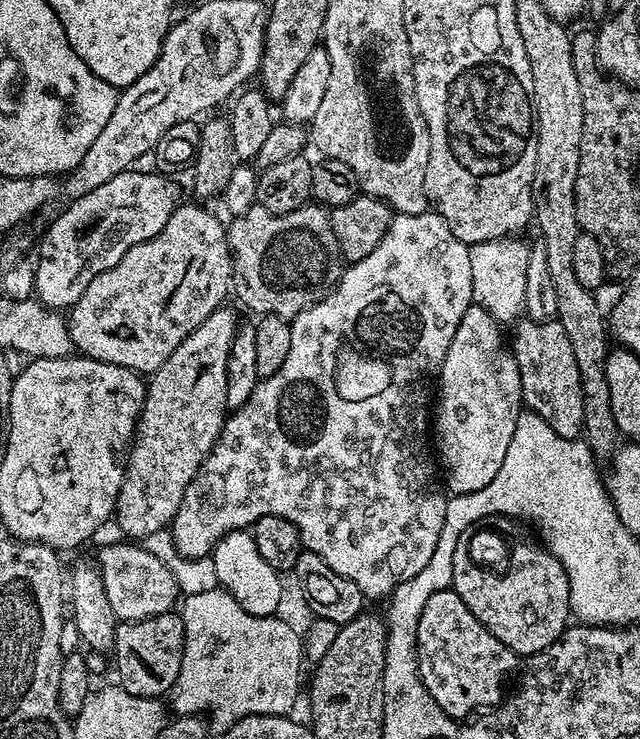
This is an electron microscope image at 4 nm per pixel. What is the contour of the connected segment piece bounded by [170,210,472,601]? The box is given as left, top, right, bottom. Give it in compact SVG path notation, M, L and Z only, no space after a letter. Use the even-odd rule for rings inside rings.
M429 210L409 216L393 215L382 242L378 242L378 246L374 246L374 250L370 250L366 258L362 258L356 264L348 264L340 281L323 300L298 313L290 322L290 355L286 357L286 362L282 362L282 370L278 370L272 376L263 377L246 403L225 419L224 428L216 439L216 445L212 447L212 453L205 460L204 467L190 482L190 486L186 486L186 494L170 525L172 544L181 556L208 556L216 543L228 533L247 529L263 516L281 516L298 526L300 543L307 551L318 554L318 558L322 558L322 562L326 562L326 566L330 566L334 574L350 578L350 582L354 582L354 586L358 586L358 590L362 590L362 594L369 601L380 600L383 596L384 599L391 597L397 584L403 580L412 580L418 574L418 570L422 570L422 566L430 562L430 554L434 554L434 546L438 546L438 538L442 534L448 496L438 475L437 461L430 451L429 437L428 440L424 437L430 432L428 383L431 380L433 383L440 364L446 358L446 350L450 346L454 330L458 330L462 314L466 314L466 310L472 304L468 249L469 245L454 238L448 223L436 215L435 211ZM294 386L302 386L302 394L296 395L294 401L284 401L288 388Z

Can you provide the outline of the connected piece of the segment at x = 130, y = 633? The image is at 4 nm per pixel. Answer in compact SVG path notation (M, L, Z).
M175 611L151 616L145 620L130 620L117 623L116 647L114 649L114 668L120 671L119 683L132 695L164 698L171 693L176 685L178 670L182 666L184 653L184 618Z

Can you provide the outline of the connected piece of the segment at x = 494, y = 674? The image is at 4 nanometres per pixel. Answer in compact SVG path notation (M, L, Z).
M451 590L433 594L422 609L422 618L418 618L416 661L430 698L457 722L471 717L477 710L488 710L499 704L505 695L504 679L518 668L516 653L498 642L498 638L470 614L466 602Z

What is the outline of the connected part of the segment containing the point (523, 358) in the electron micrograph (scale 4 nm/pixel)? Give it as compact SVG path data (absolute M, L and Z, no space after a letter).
M527 318L521 319L515 328L516 333L510 336L510 347L513 358L518 362L523 407L538 414L538 418L542 418L542 422L546 422L554 434L562 434L562 438L567 440L577 439L584 430L582 382L578 378L578 362L574 362L574 350L570 346L570 338L566 338L566 330L562 330L559 322L537 322Z

